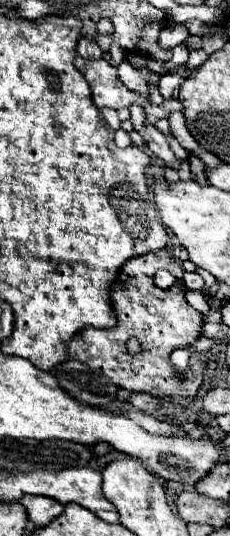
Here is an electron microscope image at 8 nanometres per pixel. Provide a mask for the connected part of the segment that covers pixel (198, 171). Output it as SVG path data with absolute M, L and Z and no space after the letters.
M191 153L191 157L189 157L189 167L191 167L191 179L193 179L195 183L199 183L199 185L209 185L209 181L207 181L207 165L205 165L197 155L193 155L193 153Z

